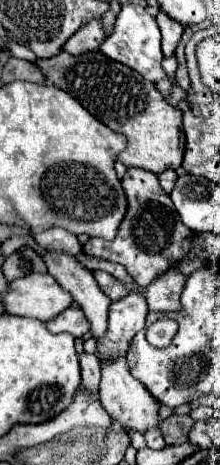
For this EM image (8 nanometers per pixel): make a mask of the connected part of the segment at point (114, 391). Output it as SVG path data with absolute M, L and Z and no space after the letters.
M125 359L101 361L101 387L99 387L99 395L101 395L103 407L125 429L133 429L133 431L145 433L145 431L149 431L153 427L159 427L159 423L161 423L161 419L159 419L161 403L145 389L143 383L139 383L139 381L135 381L135 377L131 377Z

